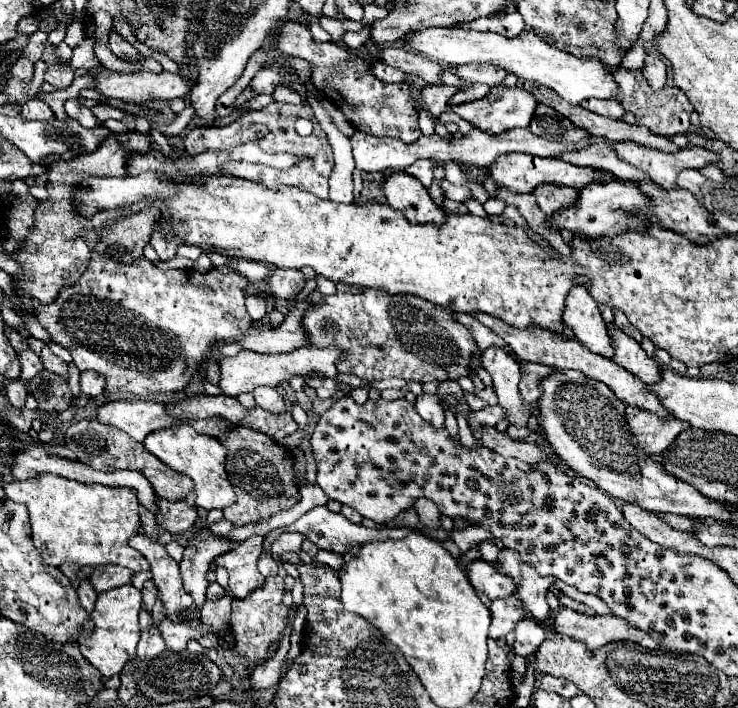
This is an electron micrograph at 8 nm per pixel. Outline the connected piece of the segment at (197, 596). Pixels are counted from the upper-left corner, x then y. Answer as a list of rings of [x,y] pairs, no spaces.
[[[204,528],[198,534],[198,540],[186,546],[184,558],[180,562],[180,570],[182,570],[184,588],[194,596],[194,604],[196,604],[196,612],[192,614],[194,618],[200,616],[200,608],[206,600],[206,588],[210,582],[208,580],[210,564],[214,562],[214,558],[218,558],[220,554],[232,548],[234,548],[234,542],[214,534],[210,528]]]

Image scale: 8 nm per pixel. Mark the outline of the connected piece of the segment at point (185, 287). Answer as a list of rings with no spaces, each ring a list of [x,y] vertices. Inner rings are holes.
[[[92,252],[92,264],[74,286],[62,288],[60,302],[42,306],[34,304],[34,316],[52,336],[52,342],[64,346],[80,372],[94,370],[106,380],[104,396],[112,394],[164,394],[182,392],[204,368],[206,352],[214,342],[234,342],[248,334],[252,318],[246,312],[244,296],[250,282],[230,266],[212,268],[206,274],[198,270],[160,270],[148,260],[132,264],[114,262]]]

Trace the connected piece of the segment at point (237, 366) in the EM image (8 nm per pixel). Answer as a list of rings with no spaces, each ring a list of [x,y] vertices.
[[[304,346],[288,354],[260,354],[260,352],[250,352],[242,350],[232,358],[222,358],[220,362],[220,390],[226,396],[238,396],[242,392],[252,392],[256,386],[280,386],[286,380],[292,380],[294,376],[312,376],[312,374],[322,374],[328,378],[334,378],[338,374],[336,362],[344,358],[344,352],[338,348],[318,348],[318,346]]]

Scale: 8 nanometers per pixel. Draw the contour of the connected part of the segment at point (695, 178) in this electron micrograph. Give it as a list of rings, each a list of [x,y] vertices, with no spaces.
[[[684,170],[678,178],[676,178],[676,184],[680,188],[686,188],[688,192],[692,192],[694,196],[700,196],[700,186],[704,182],[704,176],[698,174],[696,170]]]

